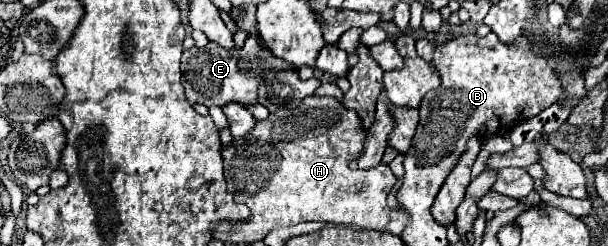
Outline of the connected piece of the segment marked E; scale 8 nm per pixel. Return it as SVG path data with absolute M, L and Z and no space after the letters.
M250 35L244 47L218 47L218 43L210 41L206 47L186 49L182 55L182 85L186 89L186 99L194 103L202 103L206 107L226 103L240 103L244 107L258 103L258 87L266 77L270 67L290 67L284 59L274 57L274 53L262 45L260 35Z

